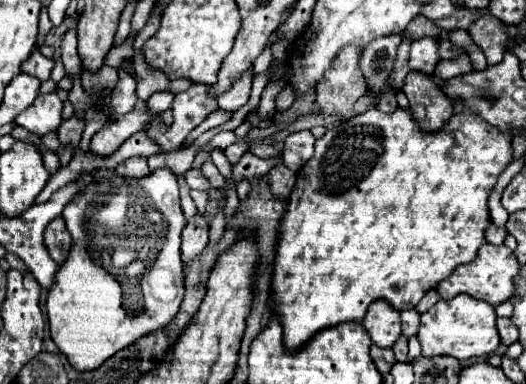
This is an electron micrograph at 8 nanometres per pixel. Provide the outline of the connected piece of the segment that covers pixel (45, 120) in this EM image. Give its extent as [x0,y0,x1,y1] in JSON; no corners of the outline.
[16,93,62,135]

